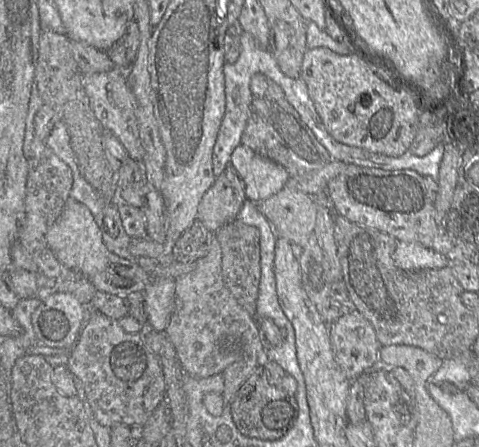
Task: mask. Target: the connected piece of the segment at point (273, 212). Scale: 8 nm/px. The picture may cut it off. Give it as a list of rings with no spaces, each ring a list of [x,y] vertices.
[[[284,186],[256,206],[271,223],[277,237],[286,238],[298,248],[303,247],[314,232],[317,205],[311,195]]]

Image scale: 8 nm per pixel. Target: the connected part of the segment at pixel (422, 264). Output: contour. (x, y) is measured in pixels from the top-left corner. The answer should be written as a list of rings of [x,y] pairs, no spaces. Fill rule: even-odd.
[[[398,241],[393,253],[396,266],[406,271],[440,269],[450,266],[450,261],[441,253],[417,242]]]

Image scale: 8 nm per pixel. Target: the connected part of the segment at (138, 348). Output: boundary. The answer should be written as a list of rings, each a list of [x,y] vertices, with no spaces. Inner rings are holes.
[[[99,312],[90,314],[66,367],[83,385],[97,422],[110,429],[117,424],[143,426],[165,398],[159,357],[147,349],[139,333],[125,332],[117,320]]]

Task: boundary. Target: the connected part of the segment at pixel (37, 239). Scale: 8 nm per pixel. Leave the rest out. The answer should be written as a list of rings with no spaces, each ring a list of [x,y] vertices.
[[[43,103],[35,114],[32,156],[27,160],[25,215],[16,242],[25,248],[36,264],[36,298],[43,300],[54,293],[70,293],[84,306],[89,306],[96,288],[82,273],[60,263],[46,241],[46,233],[61,215],[73,183],[70,168],[45,143],[54,124],[59,121],[60,114],[48,104]]]

